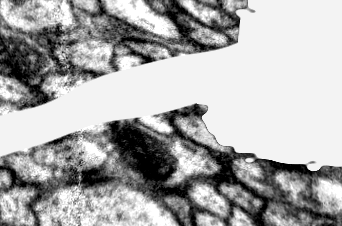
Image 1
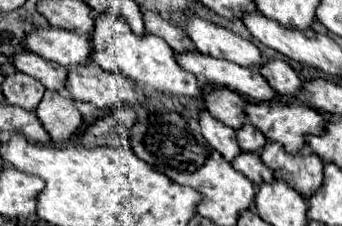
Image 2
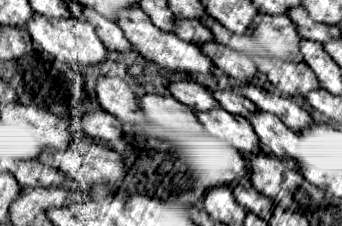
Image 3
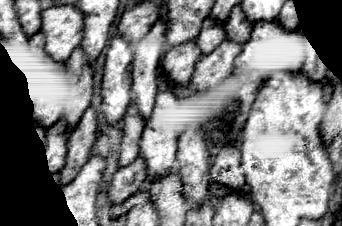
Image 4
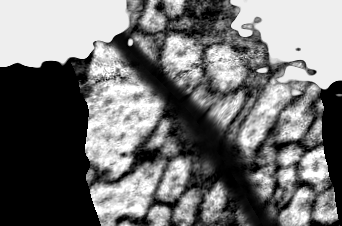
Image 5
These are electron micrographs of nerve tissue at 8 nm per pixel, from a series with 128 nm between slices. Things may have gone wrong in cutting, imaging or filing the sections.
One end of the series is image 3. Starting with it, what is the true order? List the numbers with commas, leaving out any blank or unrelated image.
3, 1, 5, 4, 2

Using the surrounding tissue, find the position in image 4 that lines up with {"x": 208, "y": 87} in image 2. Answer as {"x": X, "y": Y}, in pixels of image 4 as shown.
{"x": 155, "y": 100}

